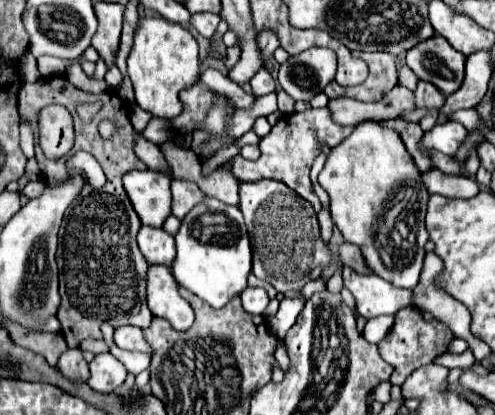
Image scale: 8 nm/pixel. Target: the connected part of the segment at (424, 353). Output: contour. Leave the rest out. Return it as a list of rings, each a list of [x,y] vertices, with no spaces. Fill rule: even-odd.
[[[402,309],[400,313],[396,313],[392,329],[378,343],[378,351],[380,351],[382,359],[392,363],[392,367],[394,367],[390,383],[392,385],[402,385],[412,371],[432,363],[434,357],[446,353],[448,343],[452,341],[452,337],[454,337],[452,331],[444,323],[440,323],[440,321],[424,321],[420,317],[420,313],[416,313],[416,309]]]

